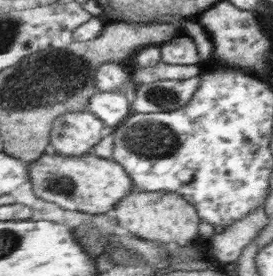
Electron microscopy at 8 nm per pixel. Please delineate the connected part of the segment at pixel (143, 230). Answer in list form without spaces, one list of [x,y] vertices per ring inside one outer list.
[[[135,186],[133,193],[123,198],[116,206],[115,213],[115,220],[120,230],[147,241],[158,244],[181,243],[184,245],[197,236],[198,212],[187,199],[181,198],[181,194],[177,192],[167,192],[167,190],[145,192]]]

